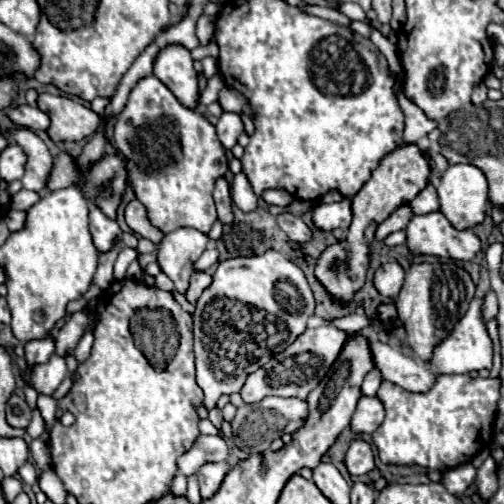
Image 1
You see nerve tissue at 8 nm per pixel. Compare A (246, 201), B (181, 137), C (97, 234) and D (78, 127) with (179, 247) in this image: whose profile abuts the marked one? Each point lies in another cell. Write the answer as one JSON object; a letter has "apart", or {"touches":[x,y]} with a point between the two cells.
{"A":"apart","B":{"touches":[187,226]},"C":"apart","D":"apart"}

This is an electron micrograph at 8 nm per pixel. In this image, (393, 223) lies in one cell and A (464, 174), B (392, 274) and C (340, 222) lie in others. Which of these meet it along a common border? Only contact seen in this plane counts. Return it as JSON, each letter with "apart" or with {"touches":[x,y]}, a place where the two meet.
{"A":"apart","B":"apart","C":"apart"}

